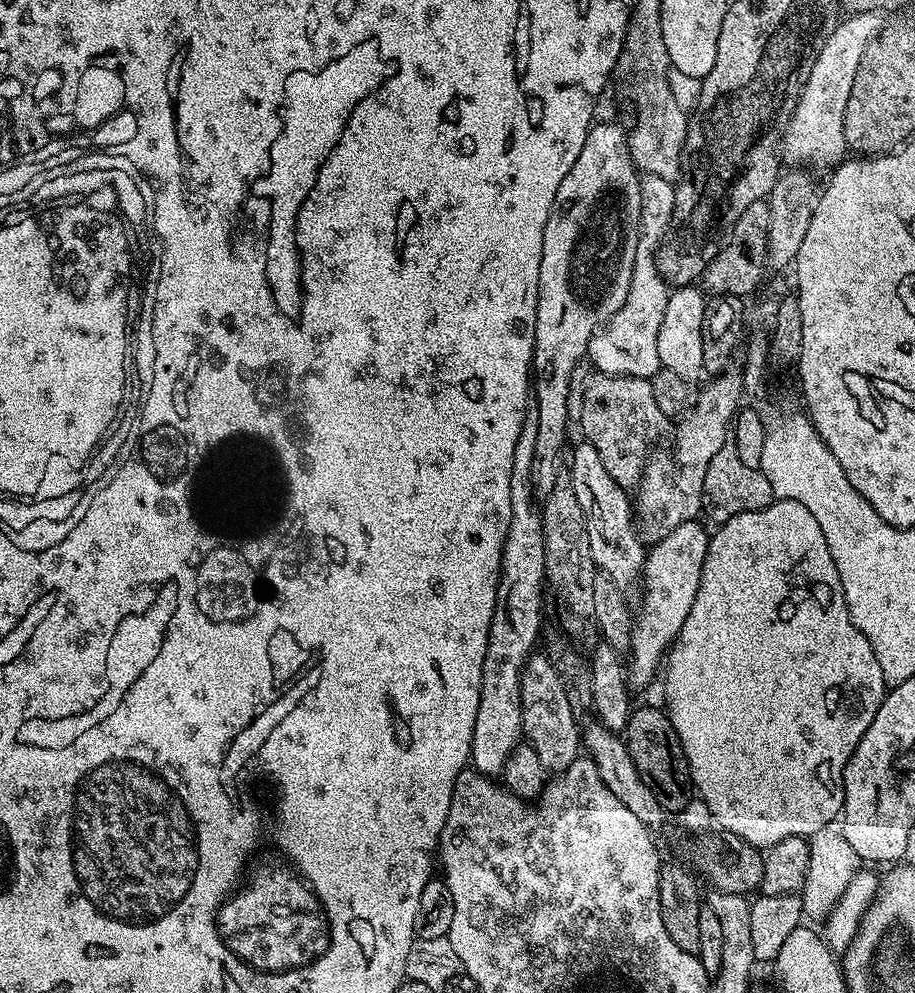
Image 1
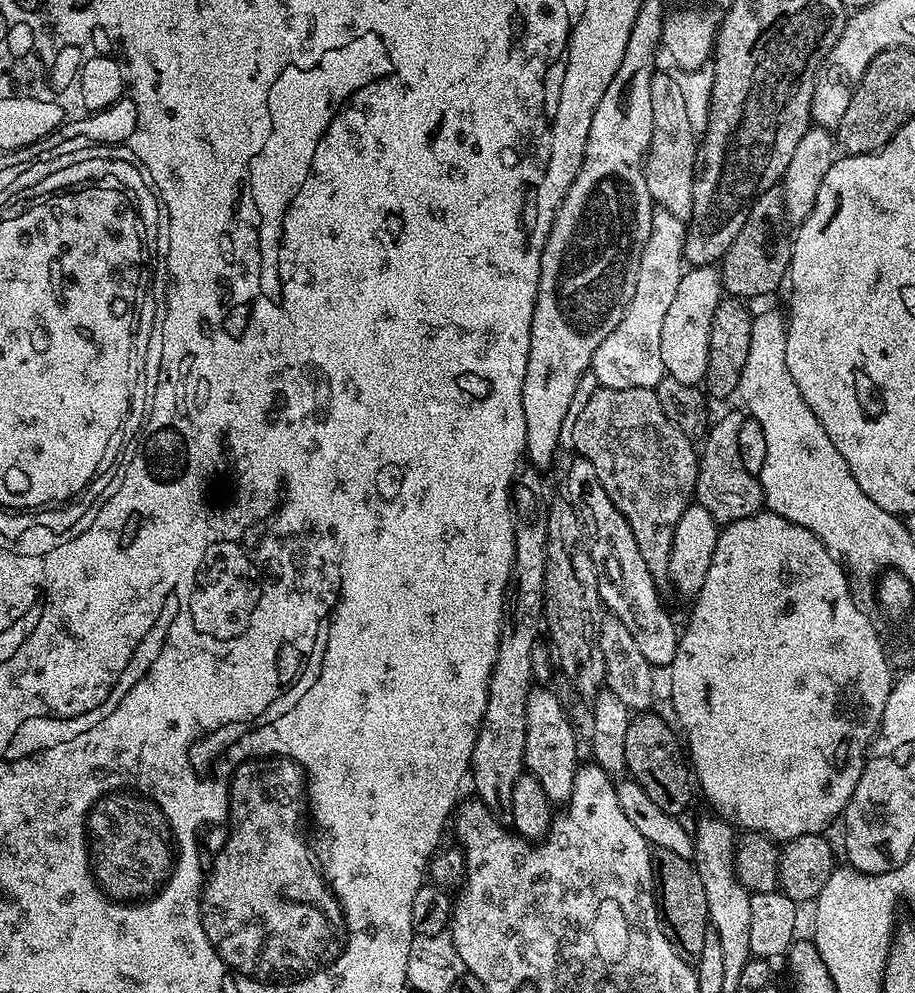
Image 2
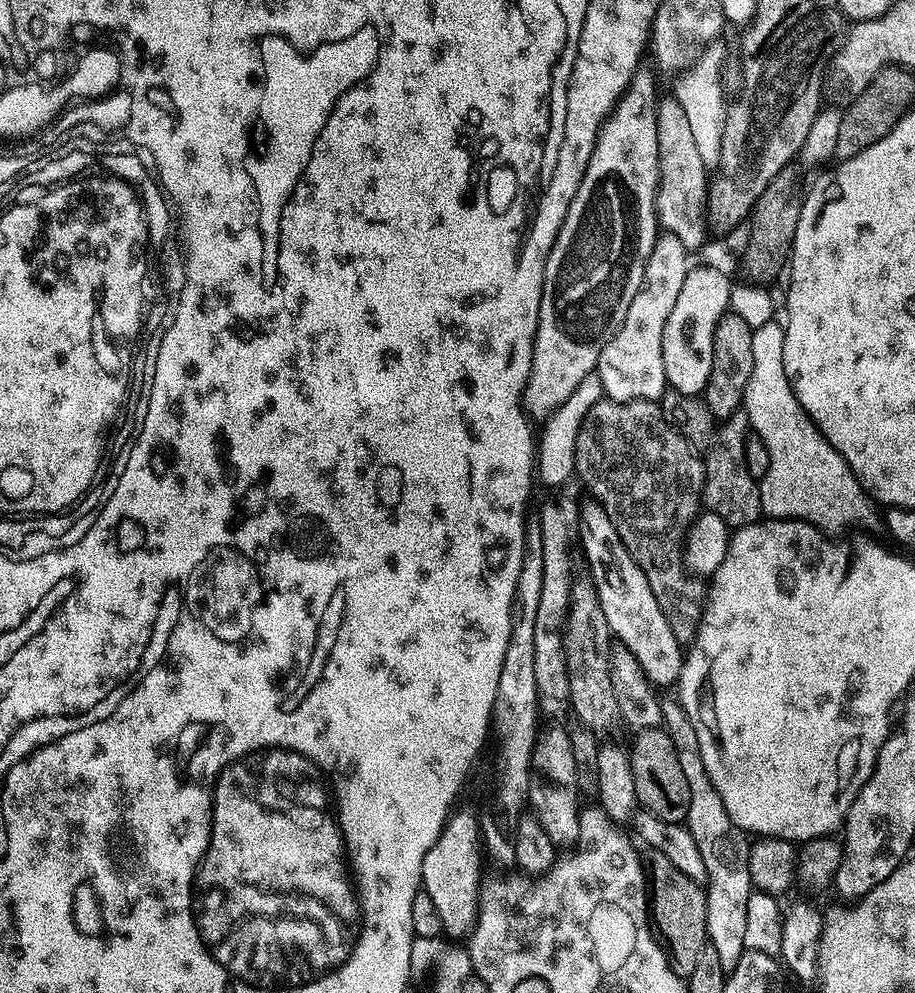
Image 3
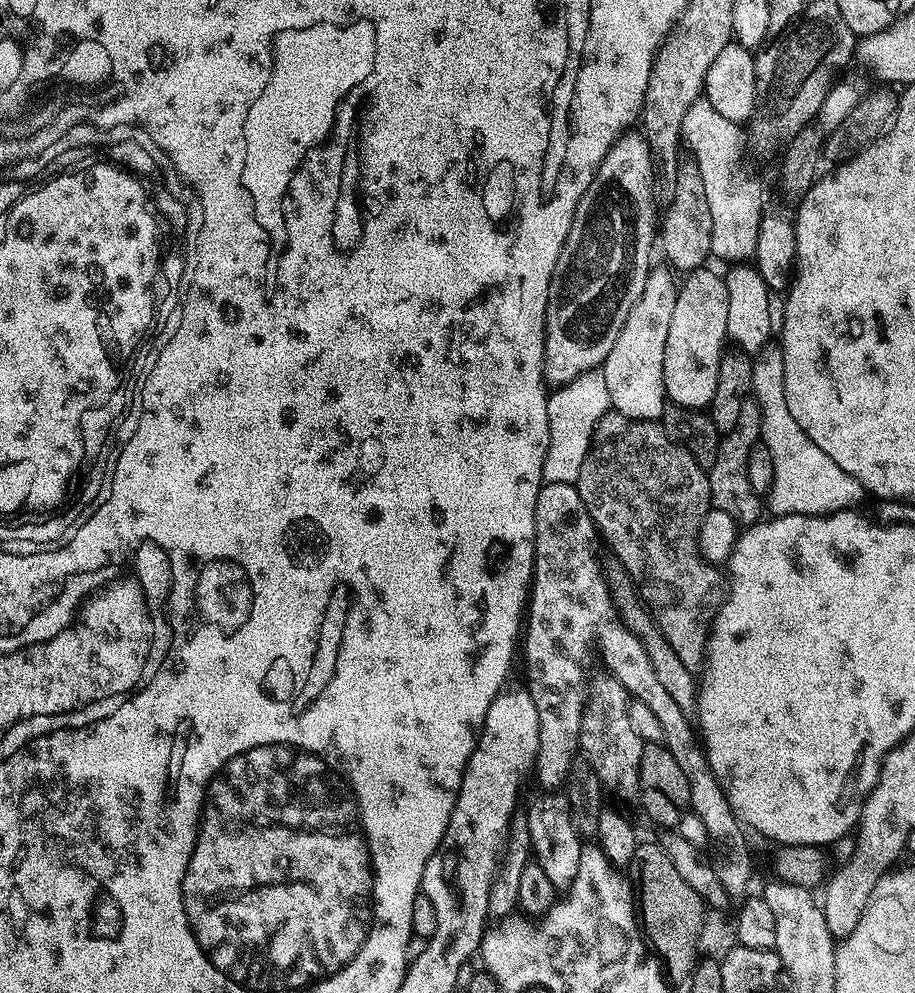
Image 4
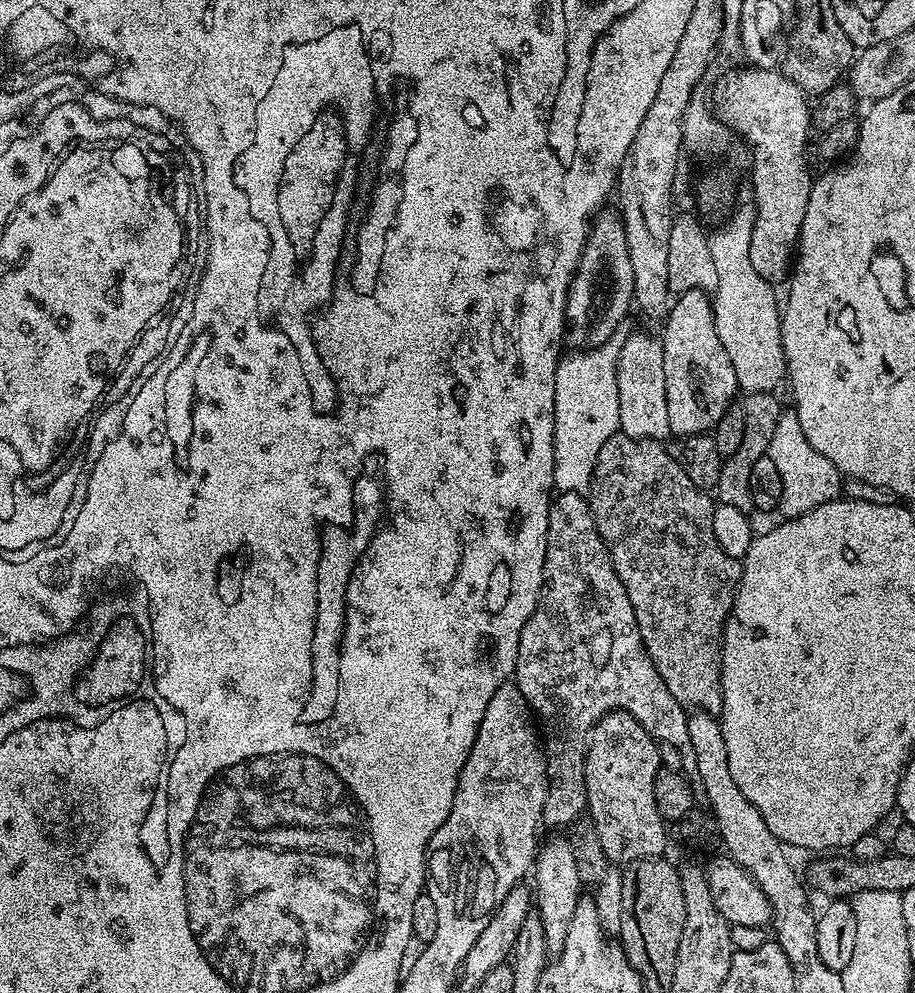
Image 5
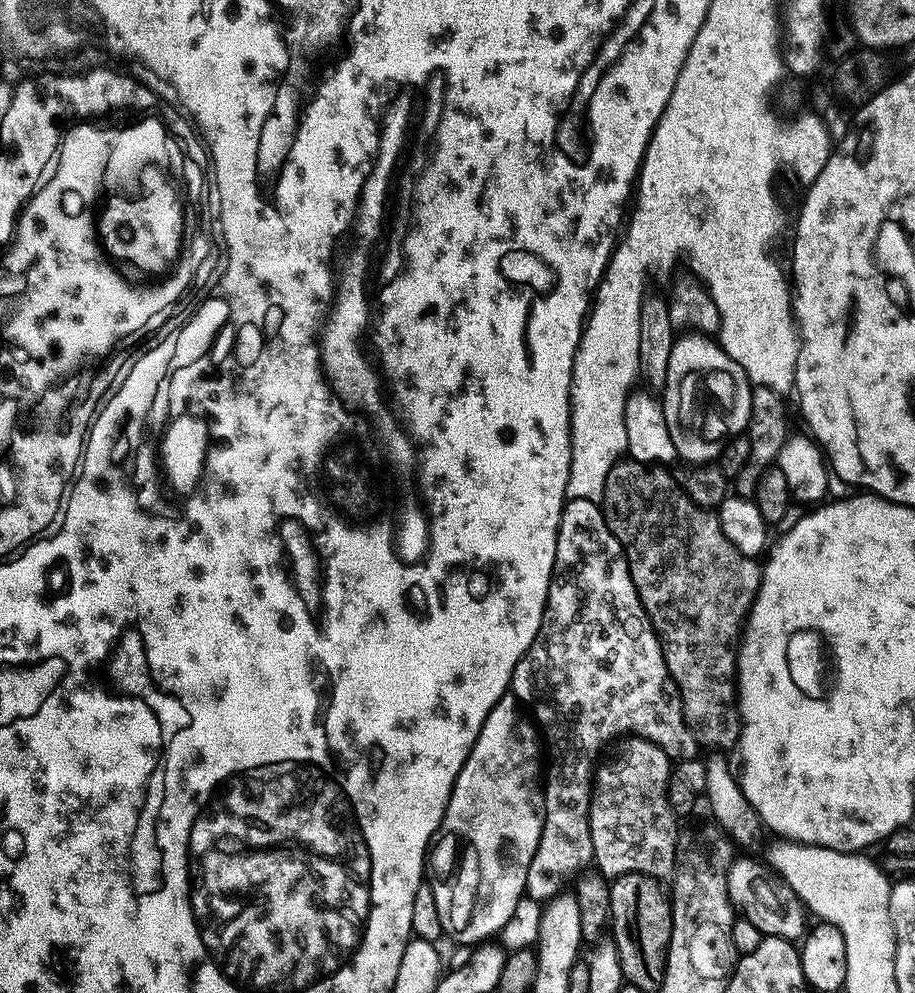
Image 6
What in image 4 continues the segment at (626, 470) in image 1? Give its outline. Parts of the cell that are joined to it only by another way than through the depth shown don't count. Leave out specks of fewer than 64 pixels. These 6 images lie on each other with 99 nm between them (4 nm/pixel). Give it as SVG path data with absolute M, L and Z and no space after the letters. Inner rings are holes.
M609 410L594 430L592 445L582 462L575 486L590 518L596 523L599 539L606 548L608 543L617 562L640 587L639 599L647 605L646 611L668 649L682 666L691 670L703 669L712 623L726 595L725 573L701 554L698 542L702 518L706 518L708 509L712 507L707 471L694 462L681 444L672 441L659 423L631 420L622 413Z

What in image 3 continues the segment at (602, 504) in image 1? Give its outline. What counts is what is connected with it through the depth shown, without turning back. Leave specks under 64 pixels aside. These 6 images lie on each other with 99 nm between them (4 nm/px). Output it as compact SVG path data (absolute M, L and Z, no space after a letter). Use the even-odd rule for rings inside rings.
M588 500L581 505L580 546L588 559L592 571L592 584L602 606L602 614L608 623L608 631L626 650L637 659L646 680L657 689L668 688L677 683L682 674L685 649L674 638L674 630L666 623L666 614L646 582L646 574L630 558L625 544L618 537L617 530L599 503Z

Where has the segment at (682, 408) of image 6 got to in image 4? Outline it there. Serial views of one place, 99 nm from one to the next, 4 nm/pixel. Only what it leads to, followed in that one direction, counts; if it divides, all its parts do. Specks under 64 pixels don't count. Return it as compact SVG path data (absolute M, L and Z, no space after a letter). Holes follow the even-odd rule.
M708 266L697 268L683 277L684 285L683 282L679 285L670 319L665 344L664 386L667 399L678 408L704 410L711 405L718 386L720 360L726 354L728 295L725 277L710 269Z

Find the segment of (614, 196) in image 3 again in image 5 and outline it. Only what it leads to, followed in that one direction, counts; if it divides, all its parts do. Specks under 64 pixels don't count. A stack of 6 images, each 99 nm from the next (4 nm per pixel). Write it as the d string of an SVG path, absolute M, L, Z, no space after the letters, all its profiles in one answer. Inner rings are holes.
M597 211L588 229L588 238L572 275L564 311L564 344L572 350L598 348L617 334L616 327L624 320L634 301L634 269L626 242L624 218L619 211Z

